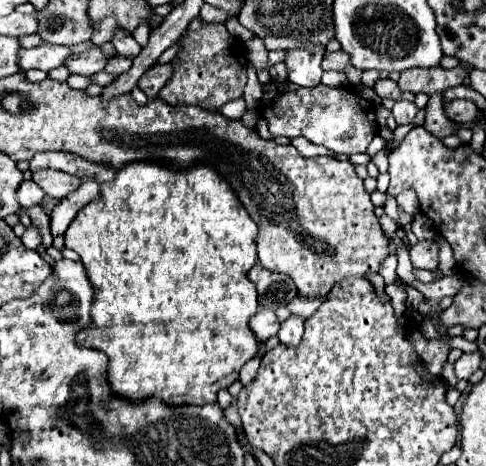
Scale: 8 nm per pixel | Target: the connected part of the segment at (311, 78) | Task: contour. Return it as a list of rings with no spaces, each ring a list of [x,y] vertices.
[[[325,46],[309,48],[293,48],[285,50],[283,64],[287,66],[289,82],[297,86],[317,86],[323,74],[321,60],[325,56]]]

